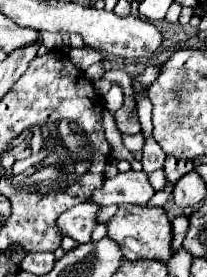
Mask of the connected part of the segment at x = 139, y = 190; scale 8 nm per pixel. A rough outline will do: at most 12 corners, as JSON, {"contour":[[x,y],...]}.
{"contour":[[145,171],[105,179],[91,201],[145,205],[155,189]]}

